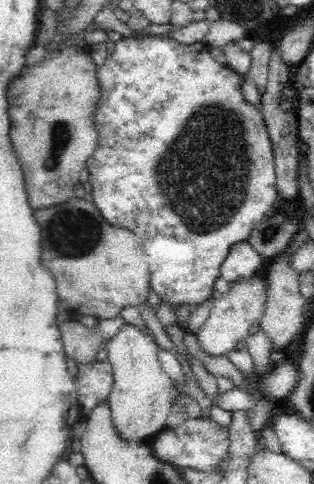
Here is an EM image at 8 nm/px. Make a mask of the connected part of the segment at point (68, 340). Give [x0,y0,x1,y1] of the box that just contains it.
[57,314,124,365]

